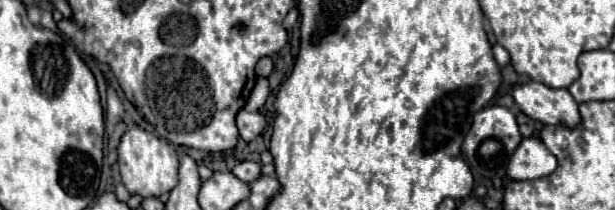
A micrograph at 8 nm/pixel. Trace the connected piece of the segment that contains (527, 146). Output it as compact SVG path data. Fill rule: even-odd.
M524 138L510 158L506 178L510 180L538 180L556 170L554 154L542 144L540 138Z

